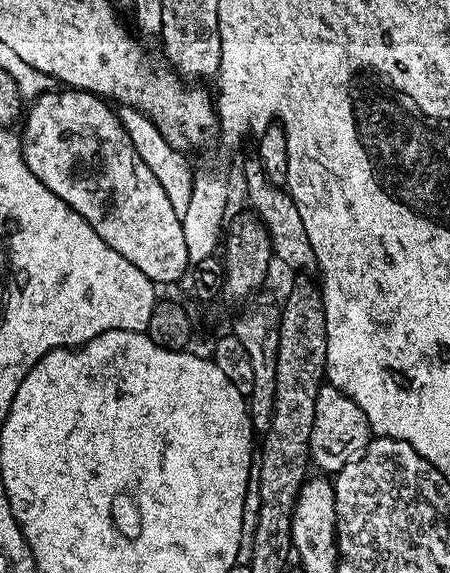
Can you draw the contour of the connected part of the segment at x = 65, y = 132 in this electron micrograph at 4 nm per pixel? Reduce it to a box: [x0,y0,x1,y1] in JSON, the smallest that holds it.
[20,90,189,285]

